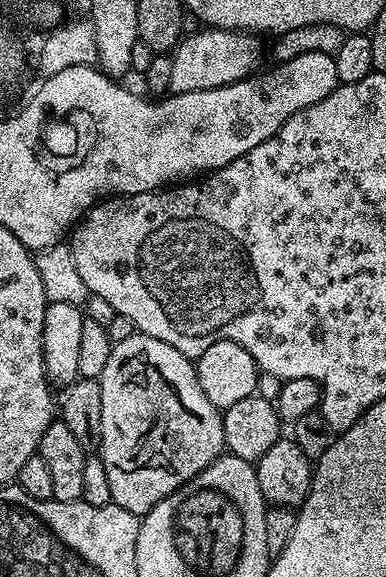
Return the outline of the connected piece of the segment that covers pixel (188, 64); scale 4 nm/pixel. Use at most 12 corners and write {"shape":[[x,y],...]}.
{"shape":[[200,28],[171,55],[171,93],[261,69],[255,33]]}

